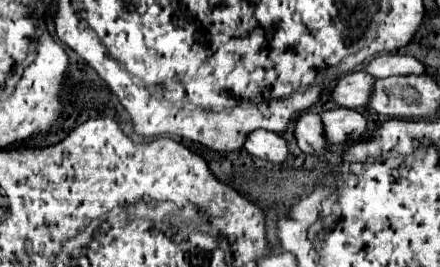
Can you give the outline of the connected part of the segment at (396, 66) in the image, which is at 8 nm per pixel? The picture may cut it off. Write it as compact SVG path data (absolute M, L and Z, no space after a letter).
M378 55L372 61L368 61L362 71L370 73L372 77L390 77L390 75L418 75L424 73L424 65L408 55Z

